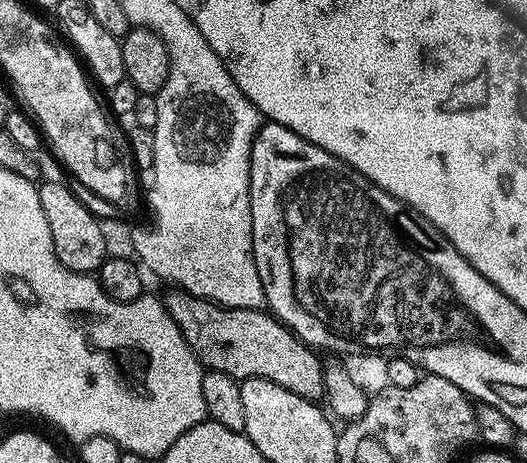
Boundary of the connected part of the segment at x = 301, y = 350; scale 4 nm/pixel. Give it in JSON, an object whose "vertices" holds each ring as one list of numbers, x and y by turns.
{"vertices":[[178,286,170,290,168,296,162,297,162,302,173,322,177,322,187,345,210,371,229,374,240,382,255,376,272,380,306,400,318,401,324,395,321,360,274,315,258,308,222,308]]}

